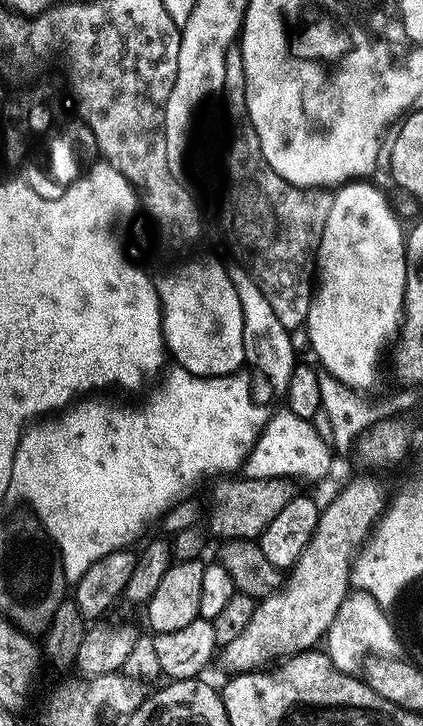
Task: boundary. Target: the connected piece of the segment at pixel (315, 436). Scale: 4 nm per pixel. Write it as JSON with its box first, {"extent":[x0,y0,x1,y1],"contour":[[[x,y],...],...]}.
{"extent":[242,408,334,482],"contour":[[[287,408],[271,413],[242,465],[243,475],[250,480],[295,480],[303,477],[314,482],[324,479],[332,468],[334,452],[316,426],[313,421],[298,418]]]}

